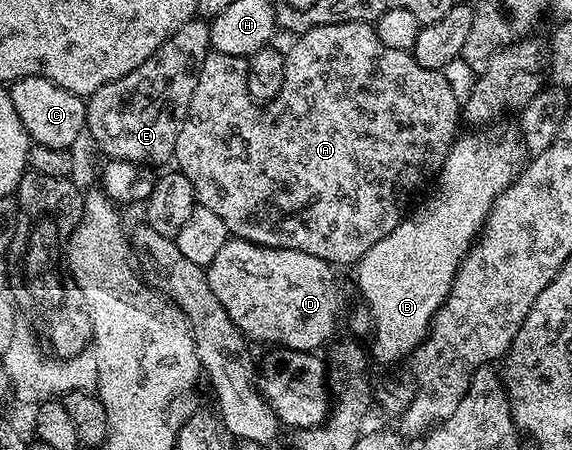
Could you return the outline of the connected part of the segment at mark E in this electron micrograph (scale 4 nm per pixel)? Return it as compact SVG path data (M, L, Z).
M193 17L189 23L182 25L153 55L138 69L126 73L126 77L118 77L118 81L110 81L102 85L93 95L87 96L88 121L87 134L92 134L94 142L108 159L128 161L137 165L153 165L164 163L176 153L178 129L182 129L182 121L186 121L186 113L190 109L190 97L194 97L194 85L198 85L198 73L202 69L202 61L206 61L212 46L210 26L203 18Z

